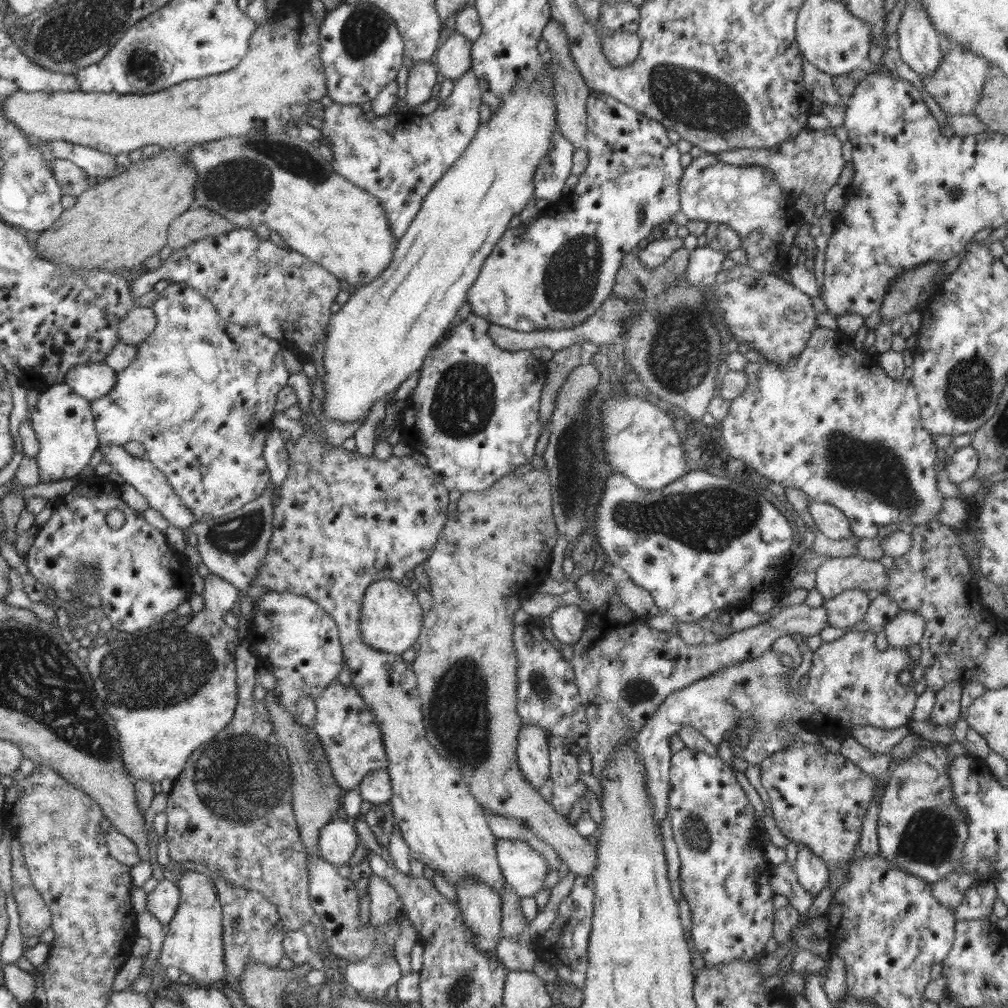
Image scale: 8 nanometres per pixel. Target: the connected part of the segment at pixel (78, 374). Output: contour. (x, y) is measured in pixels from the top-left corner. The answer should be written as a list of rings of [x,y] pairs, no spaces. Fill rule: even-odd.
[[[103,362],[76,365],[67,370],[64,383],[89,401],[106,396],[117,381],[117,371]]]

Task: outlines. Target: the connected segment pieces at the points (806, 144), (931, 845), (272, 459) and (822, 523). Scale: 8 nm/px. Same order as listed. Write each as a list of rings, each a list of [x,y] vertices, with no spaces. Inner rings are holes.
[[[808,126],[772,149],[738,149],[717,154],[722,163],[736,166],[761,166],[770,171],[788,196],[796,199],[800,194],[810,196],[816,207],[824,203],[826,193],[839,179],[845,161],[842,155],[842,142],[834,135],[834,128],[827,130],[810,129]]]
[[[931,741],[931,744],[936,746],[915,748],[913,754],[890,774],[880,799],[877,835],[879,856],[883,856],[894,868],[933,883],[940,879],[954,877],[963,865],[962,851],[964,842],[968,838],[969,818],[955,803],[952,783],[948,775],[948,768],[952,766],[951,762],[955,756],[946,753],[946,744],[936,743],[936,741]]]
[[[273,428],[268,433],[263,448],[263,457],[265,458],[270,478],[272,478],[274,498],[280,498],[281,486],[288,474],[289,459],[280,430]]]
[[[810,502],[810,515],[814,520],[817,530],[830,540],[841,540],[852,537],[848,519],[838,508],[824,502]]]

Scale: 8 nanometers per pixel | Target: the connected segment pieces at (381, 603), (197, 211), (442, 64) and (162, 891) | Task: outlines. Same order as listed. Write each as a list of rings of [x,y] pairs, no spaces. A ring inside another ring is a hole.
[[[384,579],[373,582],[365,590],[361,604],[361,619],[358,622],[360,636],[373,649],[400,655],[418,642],[422,631],[424,611],[416,595],[399,581]]]
[[[193,206],[177,216],[168,227],[167,245],[174,251],[201,238],[228,233],[235,226],[207,208]]]
[[[454,32],[435,53],[438,74],[443,79],[458,81],[471,69],[472,42],[464,35]]]
[[[162,879],[156,888],[147,894],[146,911],[162,924],[169,923],[175,915],[179,902],[180,889],[177,882]]]

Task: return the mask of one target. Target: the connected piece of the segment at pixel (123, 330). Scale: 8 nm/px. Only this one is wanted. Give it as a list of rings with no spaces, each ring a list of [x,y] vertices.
[[[150,307],[129,310],[117,326],[119,339],[122,343],[139,345],[156,328],[156,315]]]

